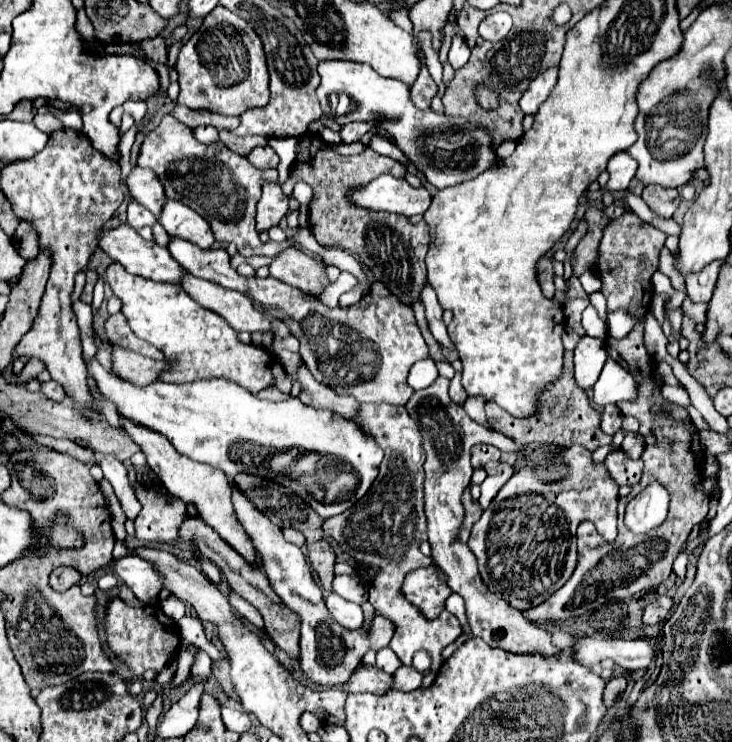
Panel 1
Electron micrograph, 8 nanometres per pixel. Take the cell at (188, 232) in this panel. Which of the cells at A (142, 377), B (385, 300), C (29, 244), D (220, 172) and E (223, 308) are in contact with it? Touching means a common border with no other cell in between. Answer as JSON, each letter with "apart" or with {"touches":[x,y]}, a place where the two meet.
{"A":"apart","B":{"touches":[193,243]},"C":"apart","D":{"touches":[196,213]},"E":"apart"}

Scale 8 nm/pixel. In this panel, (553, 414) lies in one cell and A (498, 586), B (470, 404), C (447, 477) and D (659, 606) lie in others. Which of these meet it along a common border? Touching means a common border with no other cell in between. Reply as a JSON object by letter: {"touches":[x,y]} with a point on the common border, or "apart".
{"A":{"touches":[575,444]},"B":{"touches":[485,413]},"C":{"touches":[505,435]},"D":"apart"}

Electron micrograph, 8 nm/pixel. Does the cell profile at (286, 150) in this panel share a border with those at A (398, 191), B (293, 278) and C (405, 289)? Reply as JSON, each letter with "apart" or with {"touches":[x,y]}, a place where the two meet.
{"A":"apart","B":"apart","C":{"touches":[296,154]}}

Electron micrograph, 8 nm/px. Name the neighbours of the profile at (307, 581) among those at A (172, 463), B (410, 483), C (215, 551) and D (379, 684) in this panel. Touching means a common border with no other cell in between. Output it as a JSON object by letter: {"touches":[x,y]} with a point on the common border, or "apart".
{"A":{"touches":[240,522]},"B":{"touches":[392,625]},"C":{"touches":[289,608]},"D":{"touches":[351,673]}}

